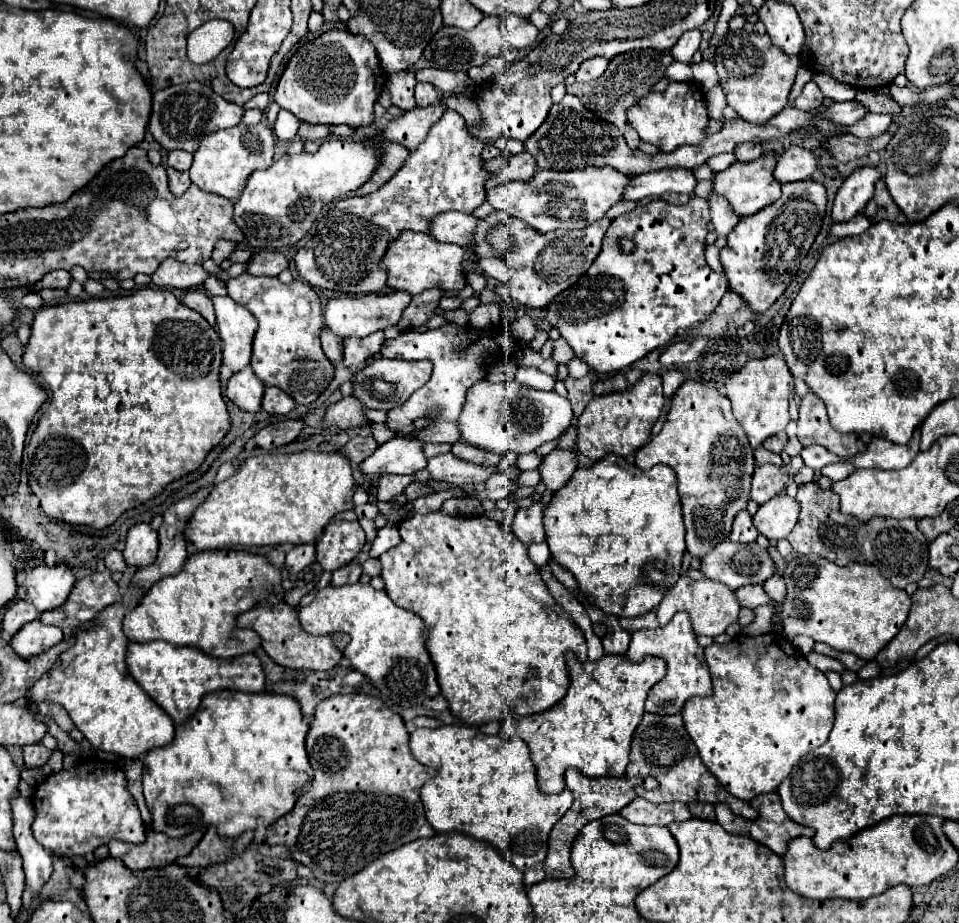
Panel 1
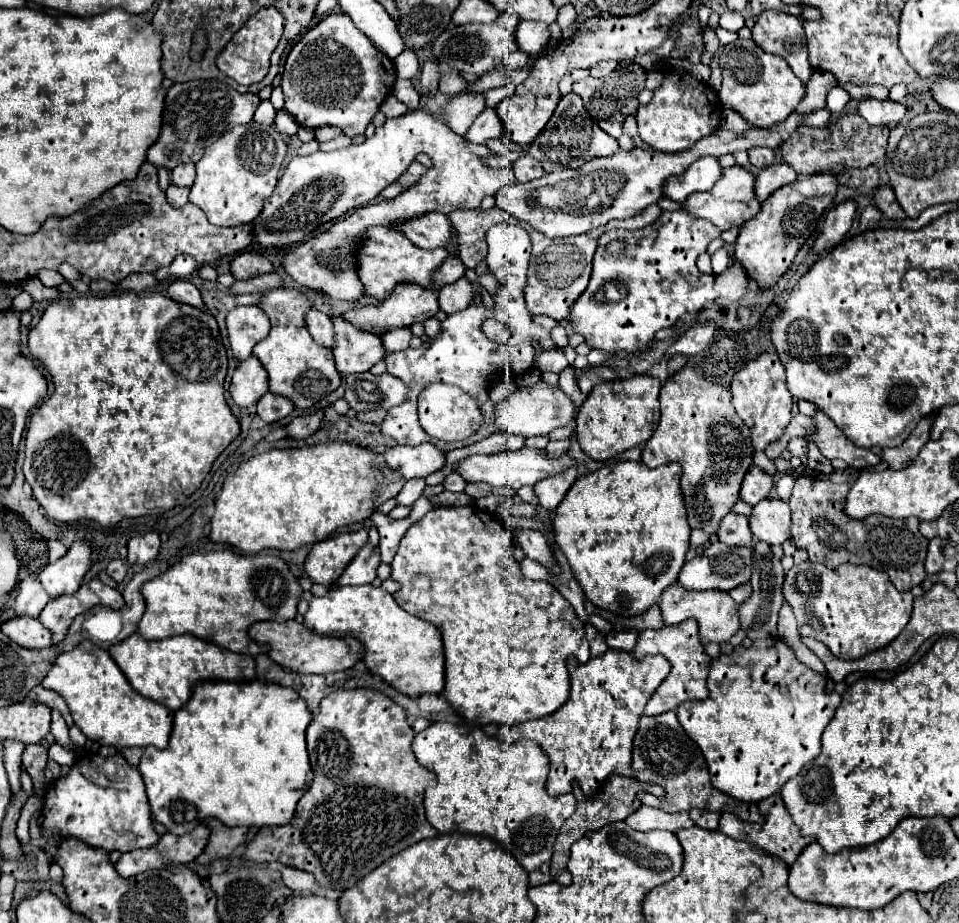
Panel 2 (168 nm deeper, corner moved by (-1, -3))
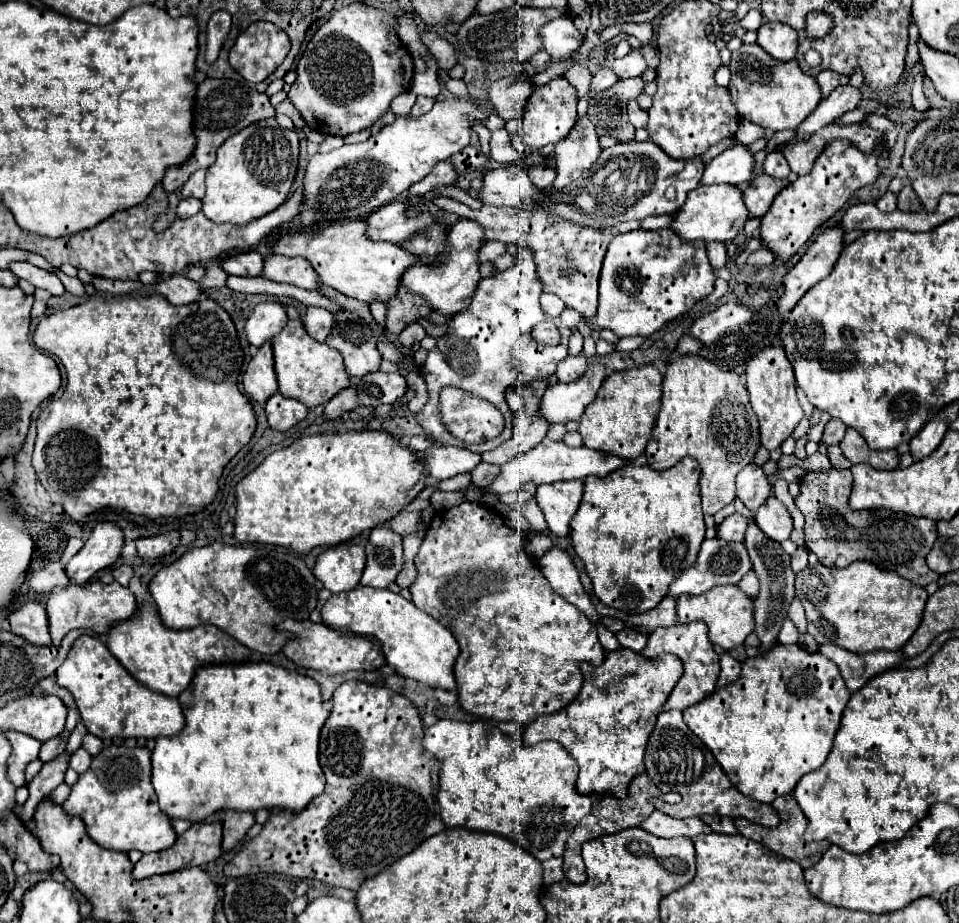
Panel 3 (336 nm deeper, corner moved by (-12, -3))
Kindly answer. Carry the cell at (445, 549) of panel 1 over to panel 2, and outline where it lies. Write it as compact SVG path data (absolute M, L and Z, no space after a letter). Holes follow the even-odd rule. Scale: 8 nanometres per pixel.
M437 507L431 509L423 519L413 523L405 537L399 543L397 555L391 563L391 579L399 583L399 591L393 593L393 599L411 615L425 619L433 623L437 629L441 629L441 639L443 639L443 649L445 649L445 689L443 695L451 703L451 707L461 713L465 719L473 721L475 725L487 725L487 723L501 723L501 725L515 725L523 723L529 719L539 719L545 717L557 707L561 707L567 697L569 697L569 673L565 667L565 659L569 656L575 656L580 663L586 663L589 660L589 643L585 639L585 629L583 623L575 617L569 601L549 583L545 581L531 581L521 573L521 565L513 559L511 555L511 535L509 531L497 523L497 519L481 511L477 507Z

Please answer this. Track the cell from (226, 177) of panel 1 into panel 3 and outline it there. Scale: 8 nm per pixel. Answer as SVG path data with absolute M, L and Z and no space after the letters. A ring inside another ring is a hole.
M264 119L238 131L218 147L216 163L206 171L206 197L202 213L214 223L244 225L280 207L298 169L298 135L282 129L276 119Z

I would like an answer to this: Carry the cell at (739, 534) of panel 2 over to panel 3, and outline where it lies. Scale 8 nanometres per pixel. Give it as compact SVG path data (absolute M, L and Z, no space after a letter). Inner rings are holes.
M732 513L730 517L726 517L720 525L718 525L718 539L724 541L742 541L744 539L744 531L746 531L748 519L744 519L740 513Z

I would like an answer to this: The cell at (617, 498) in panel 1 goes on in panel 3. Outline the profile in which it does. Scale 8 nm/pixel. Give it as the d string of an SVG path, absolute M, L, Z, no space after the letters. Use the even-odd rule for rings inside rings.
M684 457L664 471L628 463L606 477L588 477L584 481L584 497L570 523L570 539L588 577L592 579L594 593L602 603L626 613L650 611L668 593L668 585L676 579L676 575L694 563L700 543L704 541L700 475L702 471L696 459Z

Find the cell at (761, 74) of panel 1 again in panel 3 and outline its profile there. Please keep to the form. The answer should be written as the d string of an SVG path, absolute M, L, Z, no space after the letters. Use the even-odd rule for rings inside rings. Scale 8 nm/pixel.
M742 45L730 59L730 95L738 109L738 115L766 127L768 131L796 129L820 103L818 83L806 75L792 59L780 63L762 51L760 45Z

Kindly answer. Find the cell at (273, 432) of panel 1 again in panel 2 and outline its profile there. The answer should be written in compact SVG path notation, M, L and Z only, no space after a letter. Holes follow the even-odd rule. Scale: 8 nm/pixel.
M313 411L301 417L295 417L289 425L287 425L287 437L301 441L307 439L309 435L313 435L319 427L321 427L321 419L323 419L323 411Z

